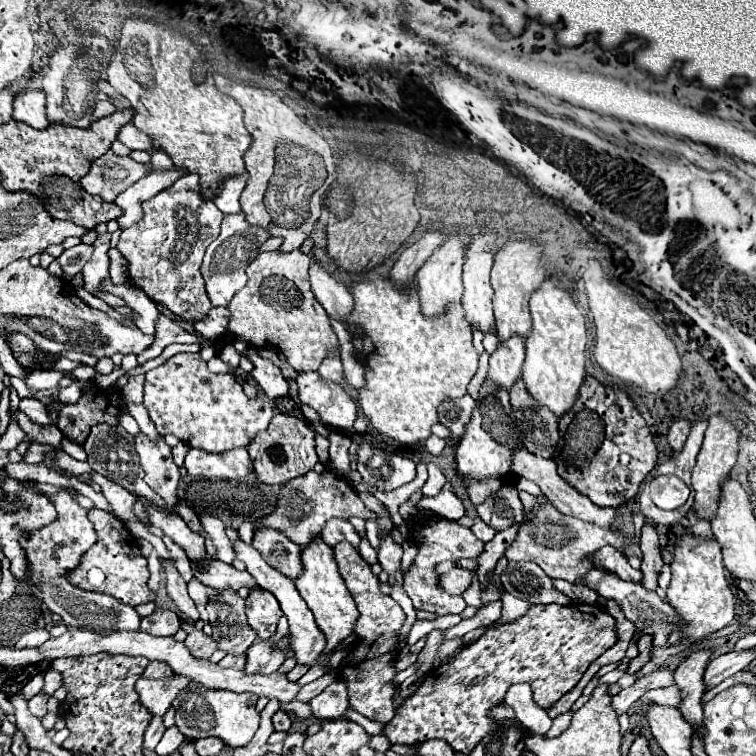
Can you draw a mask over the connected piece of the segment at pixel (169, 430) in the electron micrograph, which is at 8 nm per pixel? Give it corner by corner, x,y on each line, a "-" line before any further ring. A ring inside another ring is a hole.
176,354
162,366
146,372
144,404
158,434
174,434
190,448
226,452
248,446
274,416
274,402
248,398
232,374
212,374
198,354

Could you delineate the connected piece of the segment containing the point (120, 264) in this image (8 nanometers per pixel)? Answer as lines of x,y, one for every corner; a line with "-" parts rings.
116,248
108,250
108,258
110,258
110,278
118,284
126,282
126,260
122,260
122,254

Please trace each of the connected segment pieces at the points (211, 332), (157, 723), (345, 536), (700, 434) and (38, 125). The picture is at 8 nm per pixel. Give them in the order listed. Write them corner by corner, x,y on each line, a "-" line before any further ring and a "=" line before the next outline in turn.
212,308
204,322
202,322
202,320
194,322
194,328
196,328
196,332
200,332
204,338
216,340
218,336
222,336
222,334
226,332
228,322
230,322
230,310
228,310
228,308
=
154,716
152,722
150,722
150,726
148,726
146,732
144,732
144,748
146,748
146,750
154,750
156,744
160,742
162,734
164,734
162,718
160,718
160,716
=
332,518
330,522
326,522
326,528
322,528
320,536
328,546
336,546
342,540
350,542
354,548
358,548
358,544
360,544
360,536
358,536
358,532
354,530
354,526
348,520
342,522
338,518
=
698,420
690,434
688,434
688,440
682,448
682,452
674,454
672,458
668,458
668,462
656,466
652,470
652,476
660,476
660,474
674,474
678,476
680,480
684,480
688,486
690,486
690,472
696,464
696,456
700,452
700,446
702,446
702,438
704,438
704,430
708,426
708,420
=
36,90
20,92
14,100
14,120
24,122
36,130
46,128
50,124
46,118
46,94

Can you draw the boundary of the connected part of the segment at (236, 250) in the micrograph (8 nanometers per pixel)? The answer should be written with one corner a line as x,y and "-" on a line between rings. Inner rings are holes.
244,212
232,214
232,216
224,216
222,220
222,232
220,236
208,246
204,258
202,258
202,278
206,282
206,292
208,298
212,302
212,306
228,306
232,296
246,286
246,268
248,264
258,256
260,246
270,238
270,232
266,228
260,226
252,226
246,222

